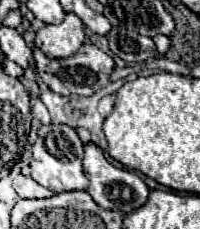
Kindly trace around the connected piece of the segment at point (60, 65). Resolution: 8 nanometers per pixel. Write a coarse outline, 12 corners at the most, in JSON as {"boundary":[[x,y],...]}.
{"boundary":[[95,44],[51,60],[37,72],[57,94],[91,96],[109,84],[113,58]]}

